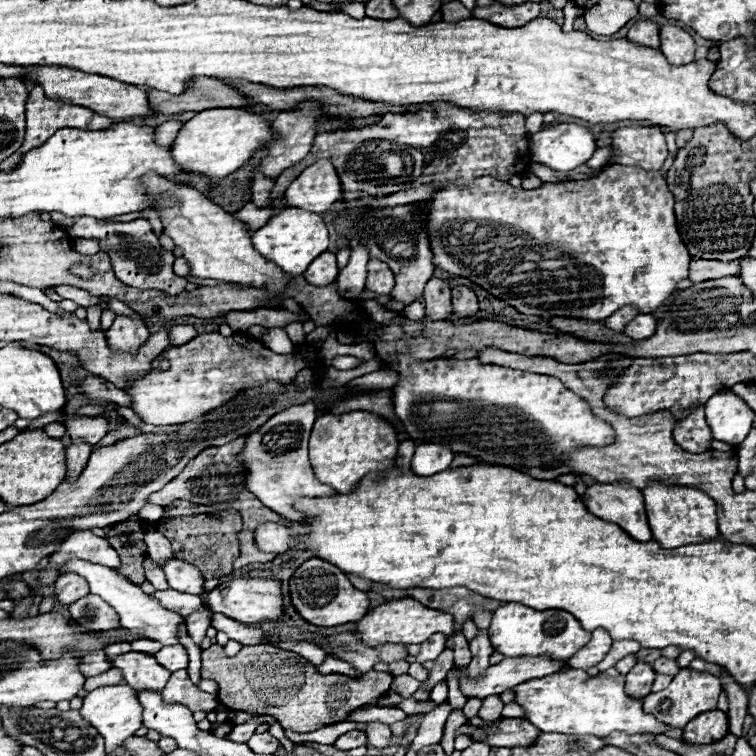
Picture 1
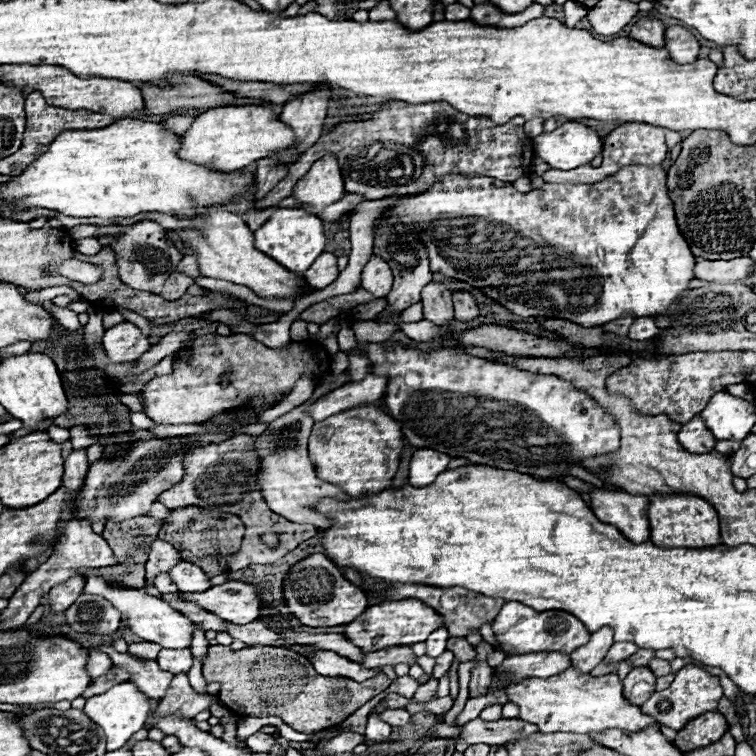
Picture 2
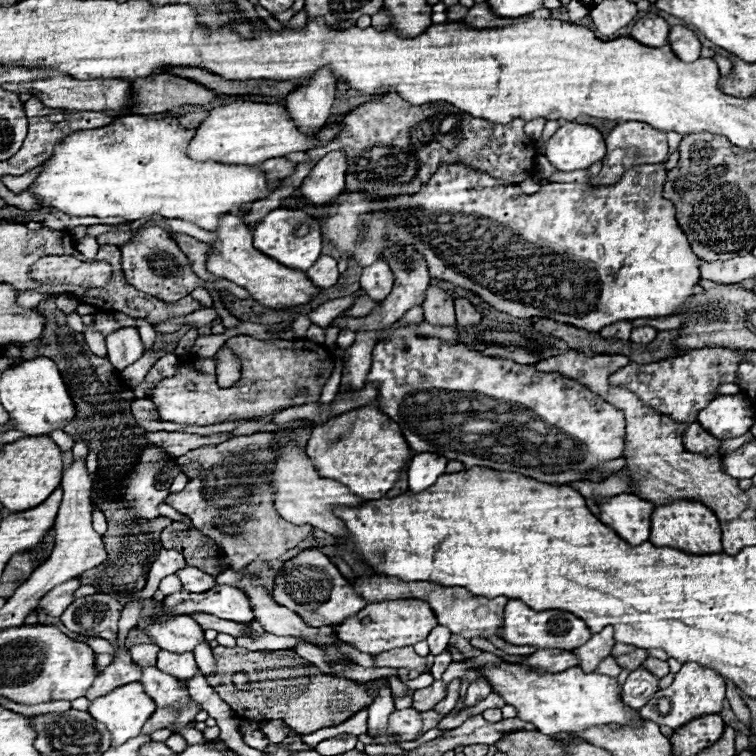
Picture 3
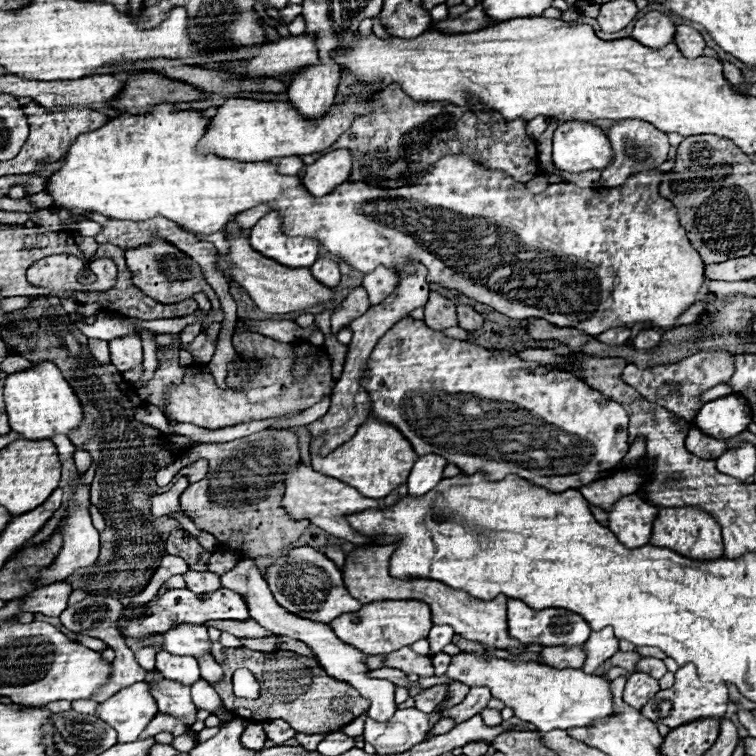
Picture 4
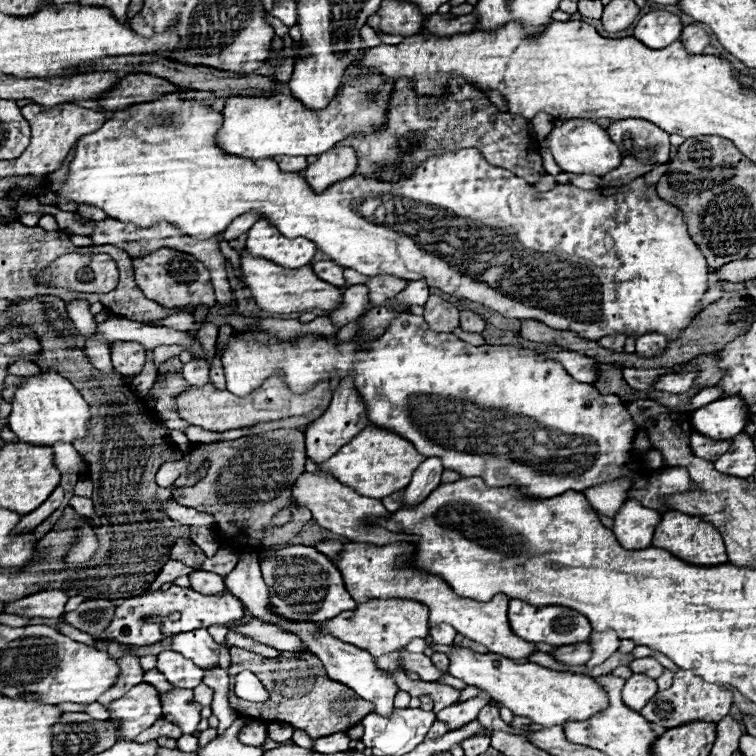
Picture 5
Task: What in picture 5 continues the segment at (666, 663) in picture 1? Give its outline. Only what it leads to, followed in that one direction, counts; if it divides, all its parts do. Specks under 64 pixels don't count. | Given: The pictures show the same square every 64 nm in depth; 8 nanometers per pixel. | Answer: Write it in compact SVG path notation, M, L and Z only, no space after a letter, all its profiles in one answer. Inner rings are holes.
M638 658L632 662L630 670L634 674L646 674L650 678L658 678L664 672L664 668L660 666L660 662L656 658Z

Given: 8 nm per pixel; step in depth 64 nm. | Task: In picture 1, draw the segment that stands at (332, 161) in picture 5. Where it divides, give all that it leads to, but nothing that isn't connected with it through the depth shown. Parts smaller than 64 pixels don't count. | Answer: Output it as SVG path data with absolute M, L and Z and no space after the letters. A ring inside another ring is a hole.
M316 162L288 186L284 200L290 208L304 208L322 214L340 200L340 192L342 186L332 162Z

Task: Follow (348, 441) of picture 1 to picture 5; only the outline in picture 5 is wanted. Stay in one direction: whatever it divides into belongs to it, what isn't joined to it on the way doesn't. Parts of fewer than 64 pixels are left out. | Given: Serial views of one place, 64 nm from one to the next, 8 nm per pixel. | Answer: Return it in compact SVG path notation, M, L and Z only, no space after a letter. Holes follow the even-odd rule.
M368 424L356 438L352 438L346 446L342 446L332 458L318 464L318 468L330 472L342 484L354 488L360 496L382 500L392 492L406 488L412 478L412 470L416 470L416 466L424 458L426 456L418 454L408 440L400 438L390 430Z

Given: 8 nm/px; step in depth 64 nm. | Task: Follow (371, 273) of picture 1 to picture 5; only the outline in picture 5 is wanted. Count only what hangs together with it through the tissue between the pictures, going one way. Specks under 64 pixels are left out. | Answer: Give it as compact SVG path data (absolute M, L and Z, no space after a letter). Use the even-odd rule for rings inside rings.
M378 274L378 276L370 276L368 282L368 292L370 292L370 302L374 306L380 306L384 302L388 302L390 298L394 298L400 290L404 290L406 280L388 276L388 274Z

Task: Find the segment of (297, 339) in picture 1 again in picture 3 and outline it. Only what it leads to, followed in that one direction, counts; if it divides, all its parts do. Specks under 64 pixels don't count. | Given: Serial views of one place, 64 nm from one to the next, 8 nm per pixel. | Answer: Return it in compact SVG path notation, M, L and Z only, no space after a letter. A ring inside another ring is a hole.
M299 315L299 317L292 323L292 331L296 338L305 338L306 332L312 322L307 315Z

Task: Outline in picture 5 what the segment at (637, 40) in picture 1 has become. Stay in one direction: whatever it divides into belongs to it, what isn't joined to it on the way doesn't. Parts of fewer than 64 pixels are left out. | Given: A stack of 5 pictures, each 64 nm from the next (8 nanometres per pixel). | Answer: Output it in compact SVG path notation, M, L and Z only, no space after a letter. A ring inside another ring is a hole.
M654 10L640 18L634 28L634 36L648 48L666 48L668 44L676 42L682 32L682 22L676 14Z

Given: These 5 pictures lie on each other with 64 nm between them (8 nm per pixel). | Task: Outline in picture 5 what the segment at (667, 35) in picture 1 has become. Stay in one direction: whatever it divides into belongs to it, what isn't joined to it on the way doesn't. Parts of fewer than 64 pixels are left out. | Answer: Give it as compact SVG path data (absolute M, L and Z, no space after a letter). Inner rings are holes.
M694 24L682 28L680 42L682 42L684 48L688 50L688 54L702 54L702 50L710 44L708 34L706 34L704 30L700 30L698 26L694 26Z

